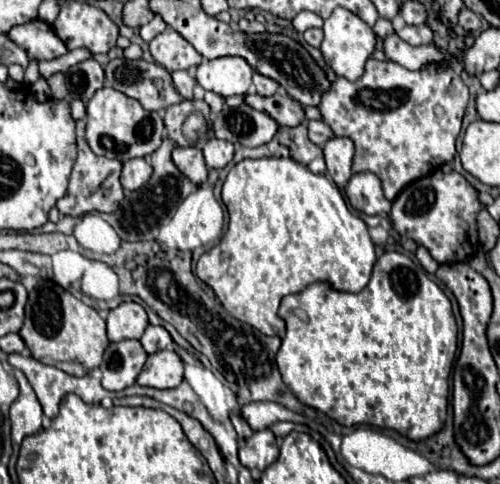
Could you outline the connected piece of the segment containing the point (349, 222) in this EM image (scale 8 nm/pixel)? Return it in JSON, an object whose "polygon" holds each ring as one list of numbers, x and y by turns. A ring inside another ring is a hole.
{"polygon":[[291,158,243,160,243,162,235,164,235,166,231,168,231,172,227,174,227,180,225,180,223,190,221,190,221,198,223,198,227,210,229,210,229,228,227,228,225,236,221,238,221,242,219,242,215,248,211,248,209,252,205,252,203,258,199,258,199,262,197,262,197,266,195,266,195,272,197,272,197,276,199,276,207,286,213,288,213,292,215,292,215,296,223,308,229,312,231,316,235,316,239,322,251,324,253,328,257,328,259,332,263,332,263,334,267,334,267,336,279,336,279,338,283,338,283,336,285,336,285,322,283,322,283,320,279,318,279,314,277,314,283,296,287,296,287,294,299,294,299,292,303,292,309,284,319,282,319,280,329,282,333,288,345,290,345,292,361,292,361,290,367,286,369,276,371,276,371,270,373,270,373,264,375,264,377,260,375,246,373,246,373,242,371,242,371,238,369,238,369,228,367,228,367,224,365,224,361,218,357,218,357,216,347,208,341,190,339,190,337,184,335,184,333,180,329,180,327,176,323,176,323,174,313,174,305,164,299,164,299,162,291,160]]}

